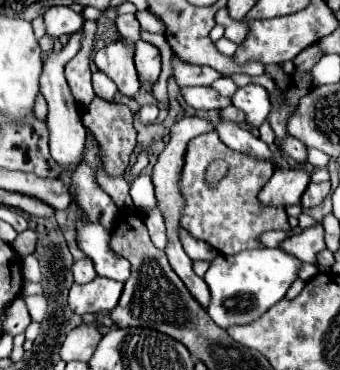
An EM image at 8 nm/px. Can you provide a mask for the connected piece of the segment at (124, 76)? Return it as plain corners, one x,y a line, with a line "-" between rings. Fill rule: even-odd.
110,42
94,54
94,64
110,80
116,82
120,94
132,98
140,90
138,72
132,62
132,48
126,48
122,42

